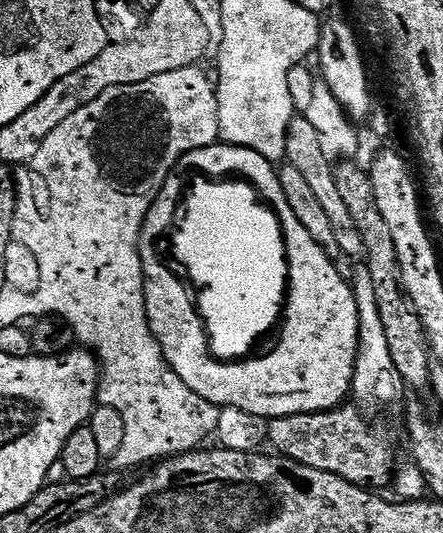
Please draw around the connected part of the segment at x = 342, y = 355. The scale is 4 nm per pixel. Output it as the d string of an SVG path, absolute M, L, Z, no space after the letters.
M217 142L209 148L199 148L190 154L186 154L178 161L176 169L166 178L154 206L149 210L148 217L144 220L144 225L140 231L140 257L142 258L142 270L144 271L144 301L146 302L146 314L150 322L150 330L154 334L158 346L162 346L162 354L166 358L168 365L174 370L174 374L178 374L178 378L182 378L182 382L186 382L186 386L190 386L190 390L194 390L194 394L206 398L220 408L237 408L265 418L310 414L311 412L329 412L332 408L339 408L341 404L349 399L354 370L356 369L358 342L360 341L358 338L358 306L352 293L352 285L347 279L344 281L343 274L336 269L337 261L328 256L326 250L322 250L322 246L318 246L318 242L314 242L314 238L310 238L306 226L302 226L302 222L298 222L294 210L290 210L290 202L286 202L286 194L280 192L280 177L273 161L264 160L262 154L258 154L249 148L237 148L235 144L225 144L223 142Z

